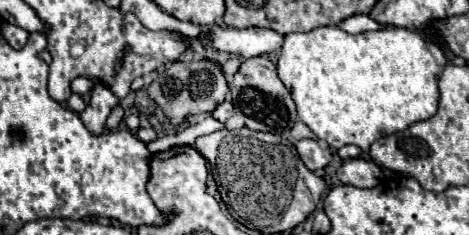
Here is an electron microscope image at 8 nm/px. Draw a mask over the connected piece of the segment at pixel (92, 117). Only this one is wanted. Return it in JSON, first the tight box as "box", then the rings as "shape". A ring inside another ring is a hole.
{"box":[80,85,118,135],"shape":[[[96,85],[92,89],[92,95],[90,95],[90,103],[88,107],[80,113],[80,119],[84,121],[84,125],[94,133],[94,135],[100,135],[104,125],[106,125],[106,119],[110,115],[110,111],[114,109],[114,105],[118,105],[118,99],[116,95],[112,95],[108,91],[108,87],[104,85]]]}

